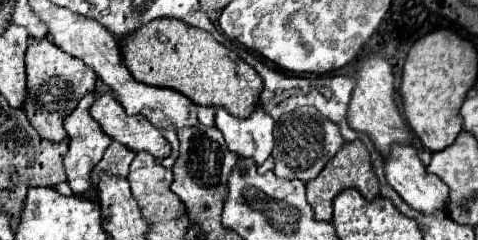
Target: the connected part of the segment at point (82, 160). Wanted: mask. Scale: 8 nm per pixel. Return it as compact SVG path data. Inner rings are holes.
M90 94L86 96L76 108L74 112L64 120L64 130L68 132L68 138L70 138L70 148L68 148L68 154L64 156L64 168L66 168L66 176L68 176L68 184L72 188L72 192L76 196L82 196L82 198L88 198L88 200L98 200L98 188L92 186L92 180L90 180L90 174L92 170L100 160L102 160L102 154L104 150L108 148L108 144L112 142L110 136L106 136L98 122L90 116L88 108L90 104L94 102L96 94Z

